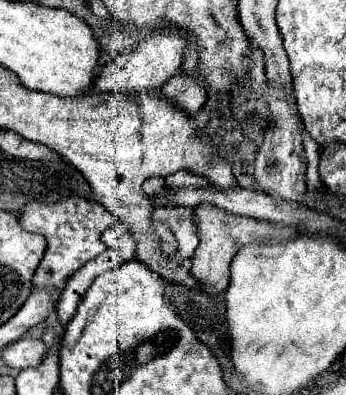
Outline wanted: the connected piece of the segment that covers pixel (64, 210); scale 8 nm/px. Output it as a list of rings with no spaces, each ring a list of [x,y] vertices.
[[[70,196],[68,200],[62,200],[56,204],[30,200],[20,210],[18,220],[20,220],[20,226],[24,226],[24,230],[42,234],[46,238],[44,256],[32,276],[32,290],[38,290],[38,288],[52,290],[54,286],[54,290],[58,288],[60,292],[64,292],[68,278],[76,270],[80,270],[88,260],[92,260],[94,256],[106,250],[106,244],[102,242],[102,234],[108,226],[112,226],[112,222],[116,222],[116,216],[108,212],[102,204],[92,204],[92,200],[88,202],[86,198]]]

